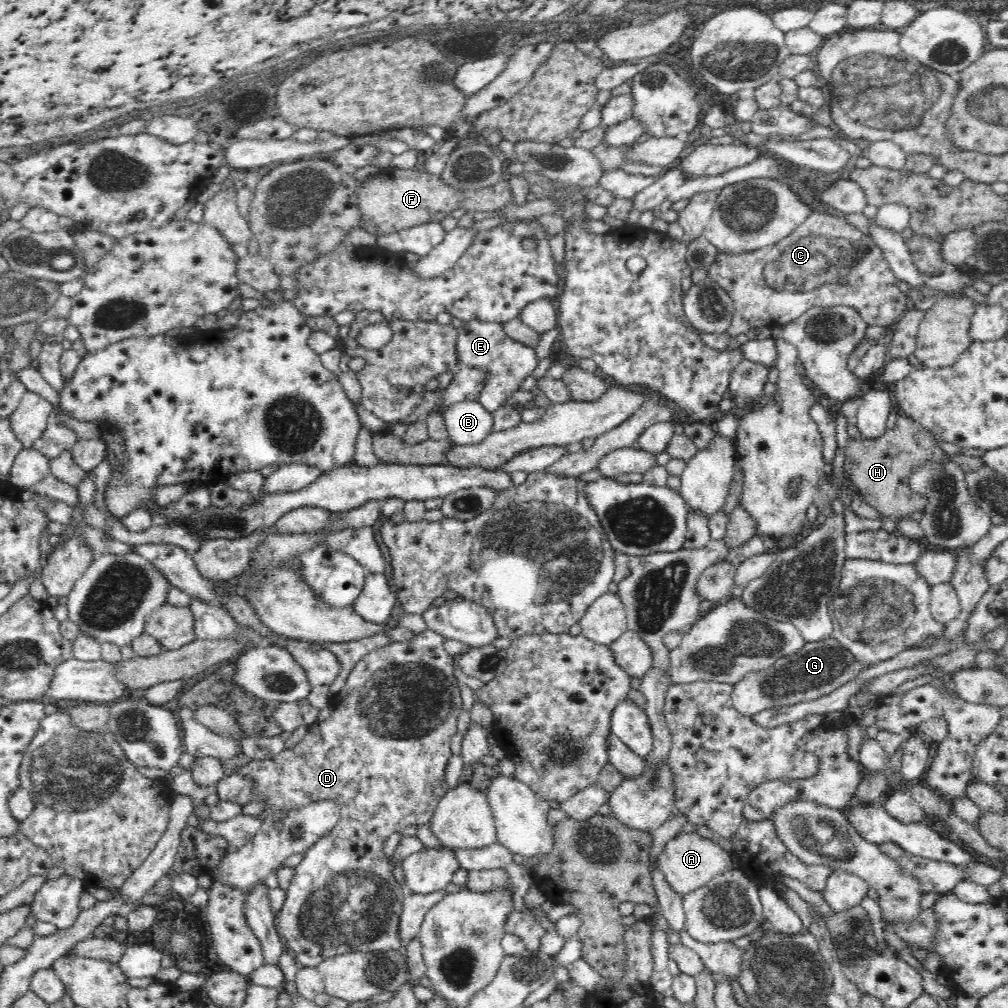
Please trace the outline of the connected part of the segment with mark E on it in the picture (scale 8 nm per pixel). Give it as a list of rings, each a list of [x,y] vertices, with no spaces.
[[[472,320],[472,322],[466,322],[457,328],[457,346],[459,366],[470,366],[471,368],[483,368],[487,370],[485,373],[486,383],[484,389],[479,394],[477,399],[482,403],[482,406],[486,407],[486,410],[493,413],[505,404],[505,400],[510,398],[515,392],[520,391],[520,385],[538,366],[538,357],[536,352],[531,347],[530,343],[518,342],[504,333],[503,325],[496,322],[479,322],[478,320]]]

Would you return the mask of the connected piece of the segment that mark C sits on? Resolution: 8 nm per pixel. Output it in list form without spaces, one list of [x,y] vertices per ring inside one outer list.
[[[812,211],[793,234],[774,246],[738,255],[718,254],[707,274],[733,301],[734,314],[731,325],[726,330],[732,338],[759,326],[771,329],[788,324],[813,307],[850,306],[862,316],[868,326],[884,327],[893,326],[907,312],[906,294],[896,286],[897,279],[882,250],[874,244],[872,238],[860,232],[852,223],[828,212]]]

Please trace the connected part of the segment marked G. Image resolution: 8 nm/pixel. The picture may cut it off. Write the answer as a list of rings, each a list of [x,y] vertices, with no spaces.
[[[830,637],[818,642],[807,642],[798,652],[787,657],[777,658],[772,666],[762,669],[757,673],[752,671],[745,674],[745,677],[740,682],[733,685],[731,701],[733,702],[733,708],[740,715],[752,717],[754,714],[762,712],[762,710],[791,706],[799,702],[820,698],[820,695],[825,695],[836,690],[866,668],[868,666],[863,666],[863,662],[855,660],[852,654],[835,638]]]

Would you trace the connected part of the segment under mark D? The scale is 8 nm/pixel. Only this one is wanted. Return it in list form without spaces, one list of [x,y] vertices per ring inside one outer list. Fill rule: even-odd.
[[[426,629],[407,641],[394,641],[389,645],[375,648],[362,657],[356,663],[356,666],[350,672],[346,684],[329,701],[328,707],[320,711],[318,719],[310,725],[304,738],[296,746],[285,749],[275,758],[252,761],[245,766],[240,766],[236,774],[241,776],[250,776],[255,781],[256,793],[254,800],[262,800],[266,807],[274,807],[276,810],[289,811],[310,804],[311,802],[333,800],[339,805],[341,817],[336,826],[322,838],[318,839],[315,846],[312,846],[305,852],[304,859],[298,866],[295,866],[295,872],[292,874],[289,886],[286,889],[286,898],[282,902],[282,908],[279,910],[277,921],[277,931],[288,951],[294,956],[295,962],[299,967],[316,967],[334,955],[346,954],[350,951],[382,951],[390,952],[393,950],[402,950],[399,937],[399,918],[402,912],[403,896],[406,894],[406,887],[400,885],[392,875],[393,867],[390,866],[390,858],[386,858],[383,850],[383,844],[387,838],[390,838],[394,832],[402,831],[406,826],[416,826],[428,824],[432,818],[435,806],[438,801],[449,790],[446,784],[446,766],[452,755],[450,750],[450,741],[457,733],[458,717],[463,709],[462,699],[460,698],[460,686],[458,679],[454,677],[455,666],[453,665],[453,656],[450,656],[444,648],[445,638],[432,629]]]

